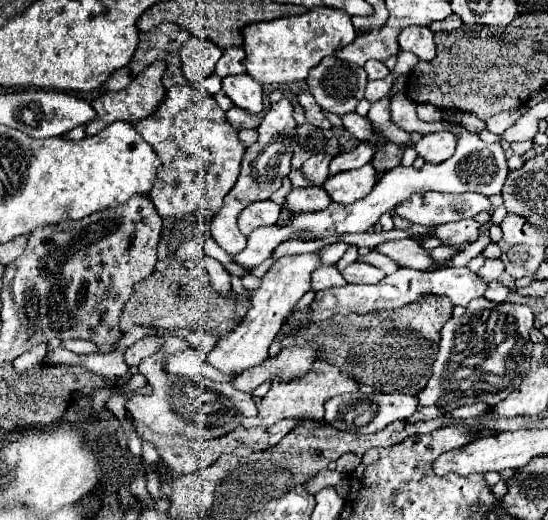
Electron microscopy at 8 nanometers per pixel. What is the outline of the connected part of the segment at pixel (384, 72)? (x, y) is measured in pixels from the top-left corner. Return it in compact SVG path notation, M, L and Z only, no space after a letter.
M368 60L364 64L364 70L368 74L368 80L380 80L380 78L386 78L390 74L390 70L386 68L386 64L378 62L378 60Z

